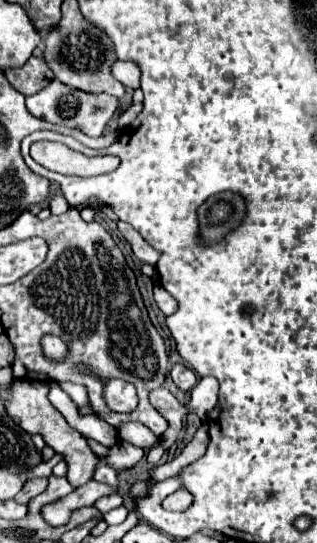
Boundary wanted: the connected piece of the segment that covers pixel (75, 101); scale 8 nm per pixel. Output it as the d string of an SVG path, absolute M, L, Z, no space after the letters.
M53 80L47 88L37 92L35 96L27 98L27 110L33 116L43 118L51 124L79 128L83 134L87 134L91 138L99 138L103 134L109 118L119 110L119 100L115 96L109 96L109 94L91 94L91 92L83 92L79 88L67 86L59 80Z

